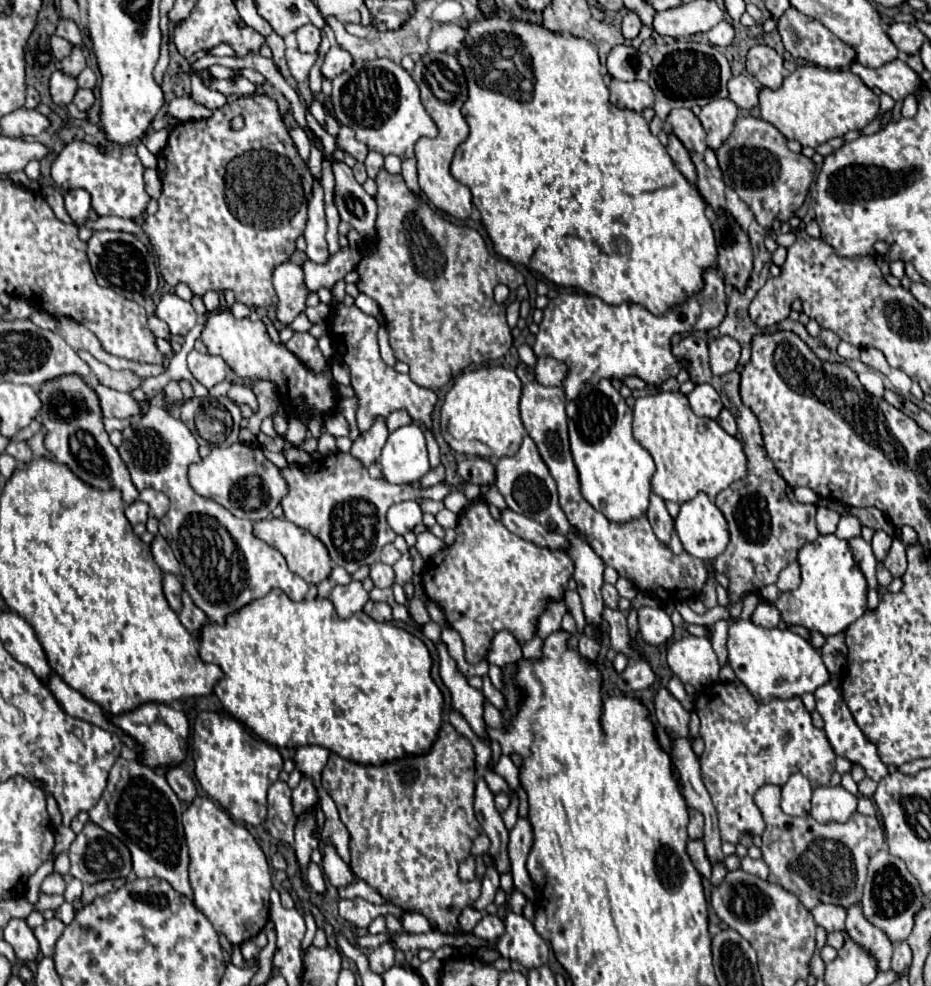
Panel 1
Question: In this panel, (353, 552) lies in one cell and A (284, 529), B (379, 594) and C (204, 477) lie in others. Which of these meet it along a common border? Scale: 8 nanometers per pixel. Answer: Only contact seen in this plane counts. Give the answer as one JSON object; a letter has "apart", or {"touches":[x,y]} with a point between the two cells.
{"A":{"touches":[312,535]},"B":"apart","C":{"touches":[286,485]}}

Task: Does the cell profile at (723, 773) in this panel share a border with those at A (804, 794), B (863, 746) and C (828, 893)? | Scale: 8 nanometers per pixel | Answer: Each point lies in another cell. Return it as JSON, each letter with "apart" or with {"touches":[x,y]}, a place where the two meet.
{"A":{"touches":[802,775]},"B":{"touches":[829,743]},"C":{"touches":[758,806]}}

